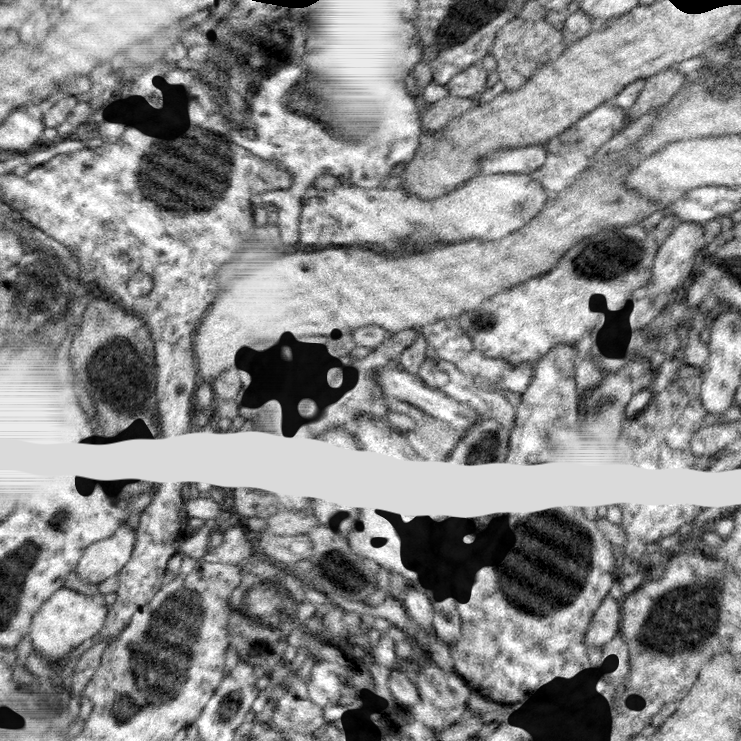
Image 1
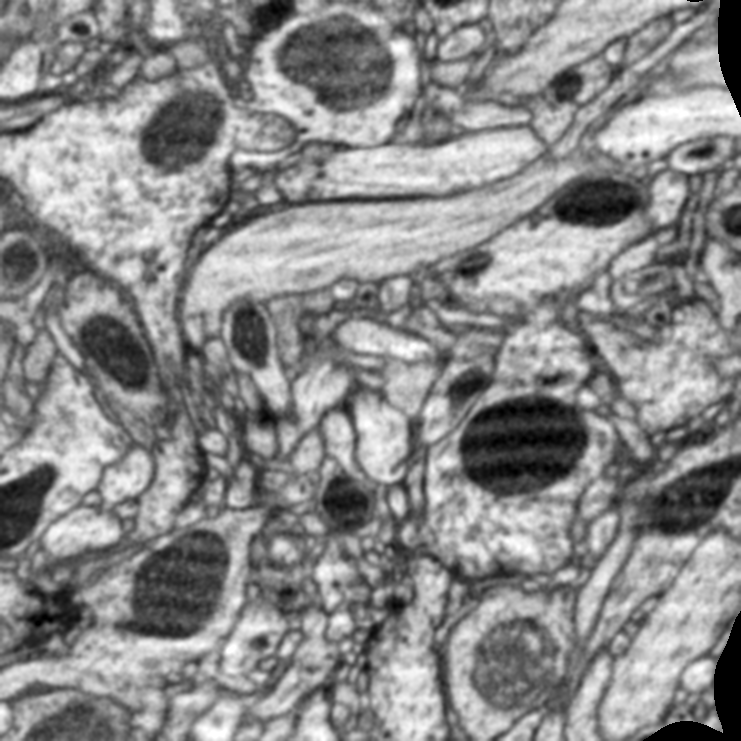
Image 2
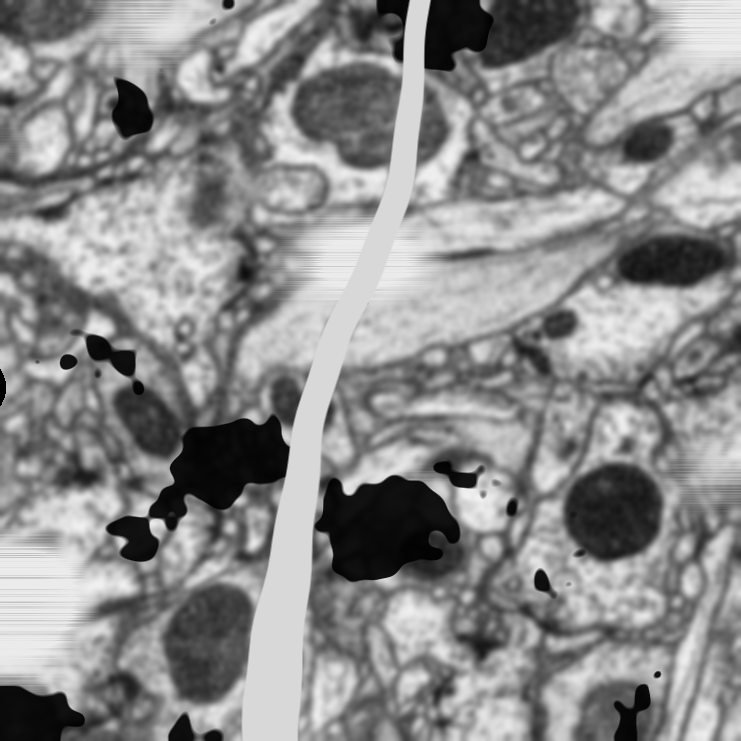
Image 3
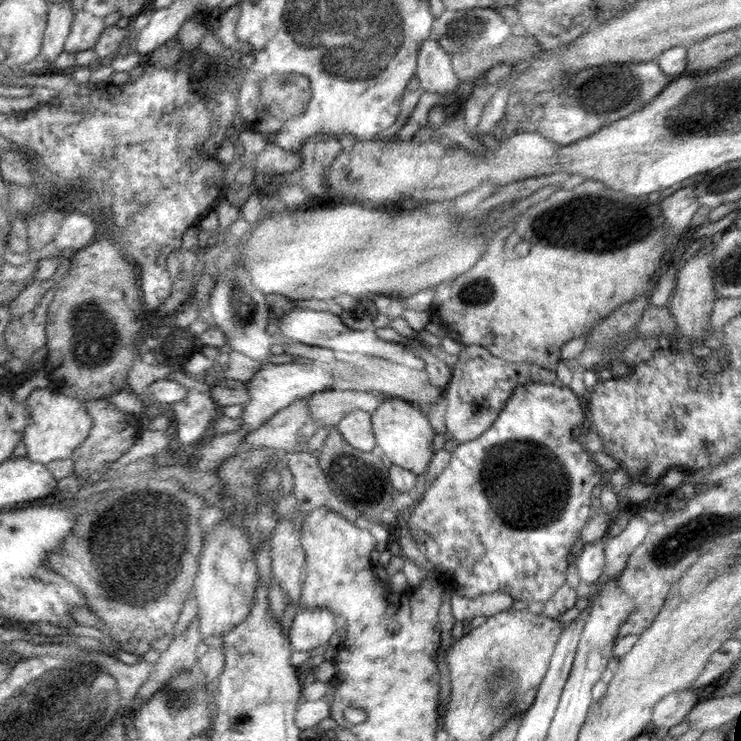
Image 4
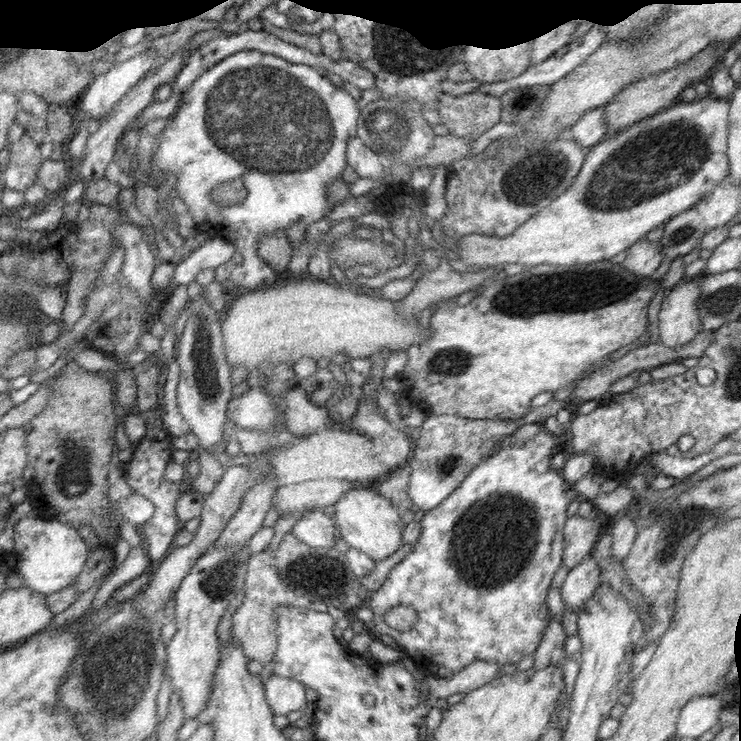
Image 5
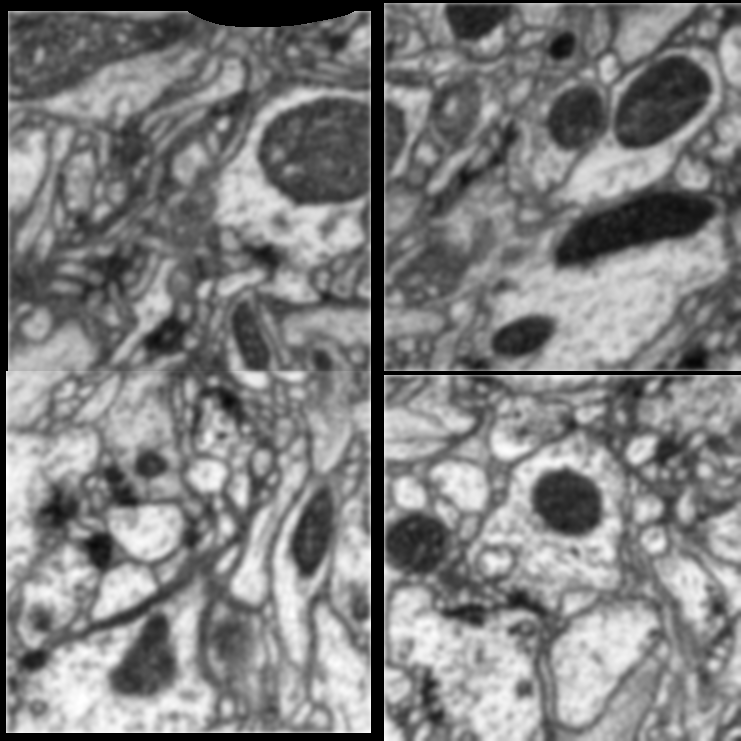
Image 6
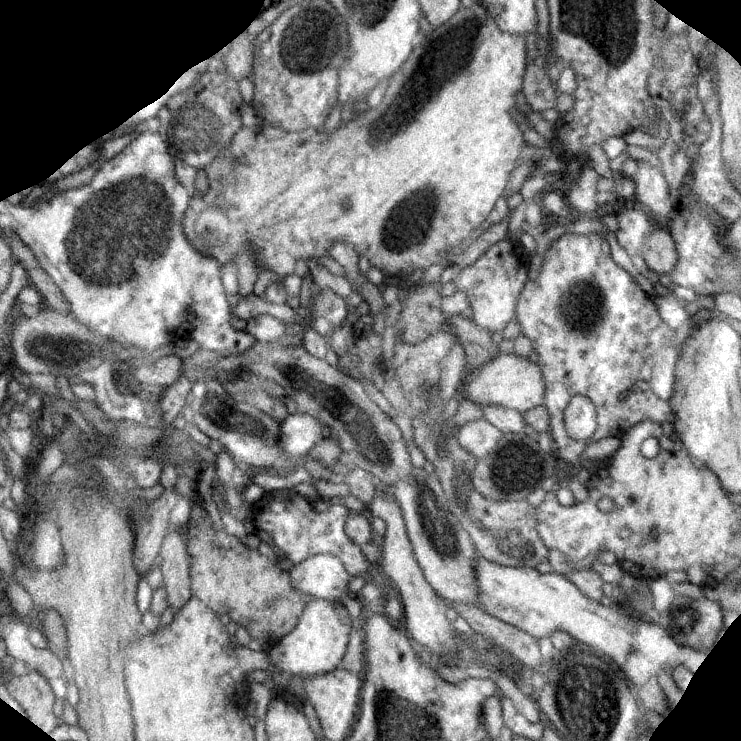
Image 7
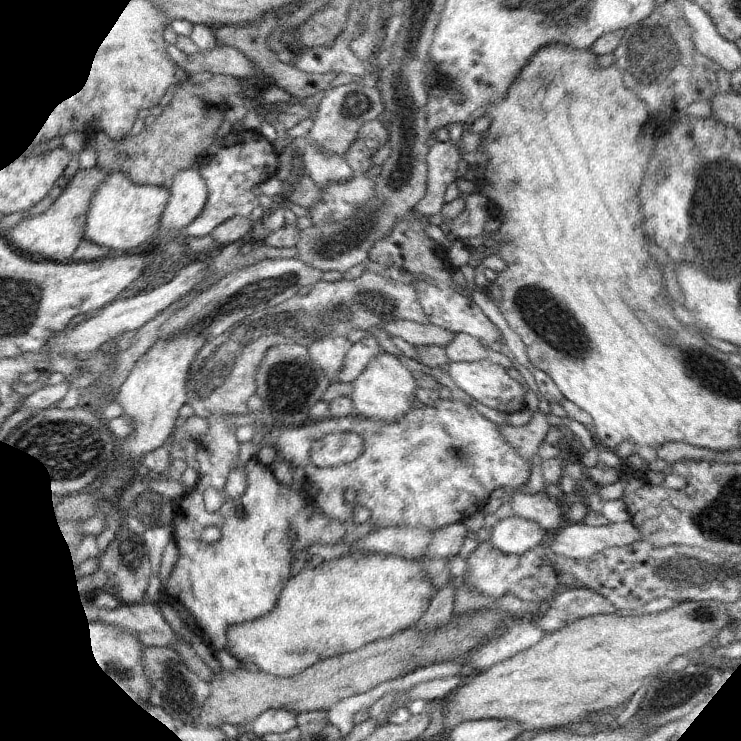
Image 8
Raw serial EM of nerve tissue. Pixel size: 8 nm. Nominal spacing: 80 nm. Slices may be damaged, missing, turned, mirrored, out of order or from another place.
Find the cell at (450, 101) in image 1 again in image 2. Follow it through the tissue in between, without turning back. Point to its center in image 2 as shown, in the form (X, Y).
(454, 75)

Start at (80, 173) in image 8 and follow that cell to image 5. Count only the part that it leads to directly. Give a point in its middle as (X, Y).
(15, 617)

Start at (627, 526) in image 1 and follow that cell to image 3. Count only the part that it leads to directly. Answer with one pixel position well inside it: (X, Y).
(716, 430)

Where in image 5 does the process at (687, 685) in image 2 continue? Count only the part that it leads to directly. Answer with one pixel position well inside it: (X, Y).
(700, 713)

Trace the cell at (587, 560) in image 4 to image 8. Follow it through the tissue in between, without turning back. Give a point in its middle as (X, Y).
(515, 534)

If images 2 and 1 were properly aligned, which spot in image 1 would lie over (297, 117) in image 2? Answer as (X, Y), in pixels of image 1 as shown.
(299, 155)

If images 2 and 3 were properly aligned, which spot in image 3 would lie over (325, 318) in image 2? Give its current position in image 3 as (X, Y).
(414, 390)

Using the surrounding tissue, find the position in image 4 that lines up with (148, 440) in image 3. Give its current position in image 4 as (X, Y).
(87, 348)

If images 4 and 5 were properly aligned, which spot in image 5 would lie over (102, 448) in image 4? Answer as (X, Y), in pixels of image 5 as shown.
(94, 576)

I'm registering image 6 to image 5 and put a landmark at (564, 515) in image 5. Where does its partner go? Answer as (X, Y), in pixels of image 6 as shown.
(627, 495)

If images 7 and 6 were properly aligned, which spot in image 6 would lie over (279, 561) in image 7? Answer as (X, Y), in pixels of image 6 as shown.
(180, 442)

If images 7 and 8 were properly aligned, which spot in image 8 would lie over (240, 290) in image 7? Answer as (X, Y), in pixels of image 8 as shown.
(481, 134)

